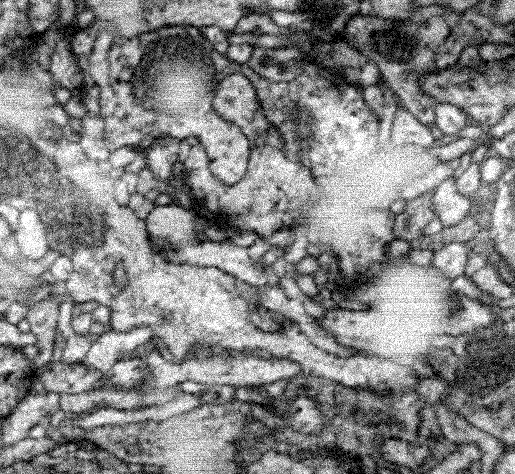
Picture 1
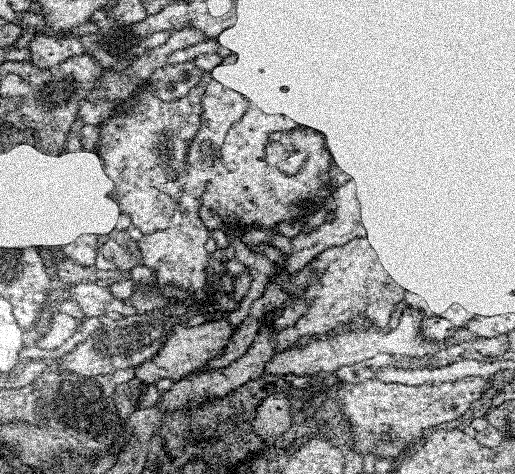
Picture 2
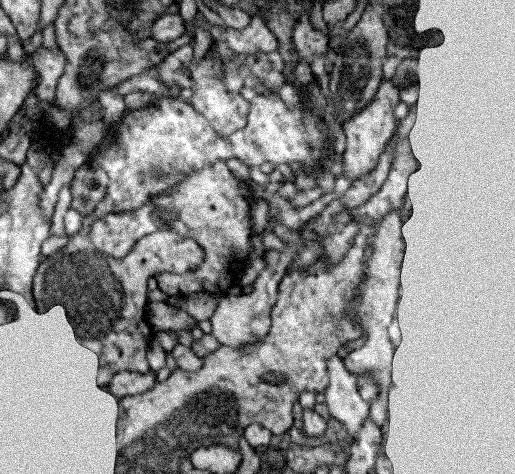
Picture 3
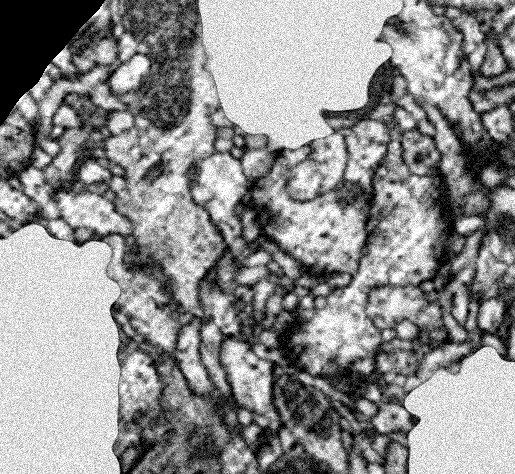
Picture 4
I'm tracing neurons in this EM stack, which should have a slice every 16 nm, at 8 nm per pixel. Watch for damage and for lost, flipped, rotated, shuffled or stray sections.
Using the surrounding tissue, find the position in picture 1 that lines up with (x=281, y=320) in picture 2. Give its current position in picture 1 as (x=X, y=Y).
(x=276, y=326)

